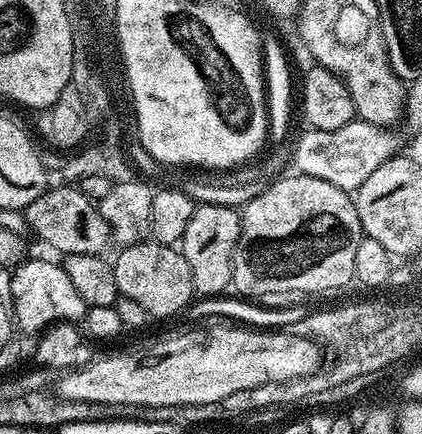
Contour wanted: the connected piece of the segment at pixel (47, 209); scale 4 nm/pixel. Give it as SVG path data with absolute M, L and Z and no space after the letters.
M54 184L45 190L24 211L29 231L42 242L47 242L59 255L85 254L105 255L106 245L112 242L110 225L99 212L95 199L90 198L74 184Z

